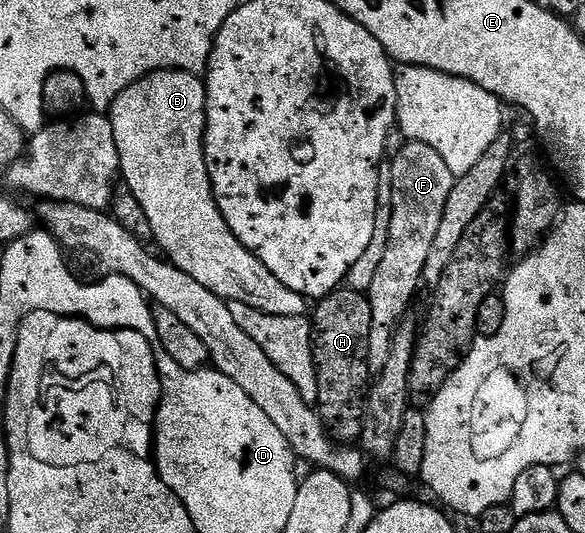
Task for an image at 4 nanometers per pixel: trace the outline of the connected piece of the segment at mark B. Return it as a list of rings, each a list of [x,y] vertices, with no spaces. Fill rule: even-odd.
[[[153,71],[150,75],[145,76],[144,79],[139,80],[138,83],[131,84],[115,100],[107,112],[111,121],[111,129],[115,129],[115,149],[119,149],[119,161],[121,162],[120,178],[131,189],[133,196],[138,199],[139,205],[143,205],[143,213],[147,213],[147,221],[151,221],[153,239],[155,243],[158,243],[165,250],[163,255],[168,262],[174,263],[179,269],[183,269],[183,273],[195,277],[195,281],[199,281],[199,285],[207,285],[207,289],[211,289],[211,293],[215,293],[220,299],[224,299],[229,303],[251,305],[251,309],[259,309],[263,313],[271,313],[275,317],[302,317],[306,314],[305,306],[307,306],[307,300],[305,296],[295,293],[291,289],[287,289],[287,285],[283,285],[283,281],[279,281],[279,277],[275,277],[275,273],[271,273],[271,269],[267,269],[267,265],[263,265],[263,261],[259,261],[259,257],[251,254],[241,244],[239,237],[235,237],[231,233],[231,229],[227,225],[223,213],[219,213],[217,202],[213,196],[213,186],[209,180],[207,161],[205,160],[206,105],[207,97],[205,96],[204,78],[201,75],[192,75],[190,71]]]

